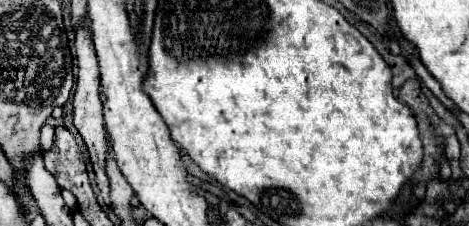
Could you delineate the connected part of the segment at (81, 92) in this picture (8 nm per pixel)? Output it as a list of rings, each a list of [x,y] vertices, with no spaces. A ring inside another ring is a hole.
[[[78,29],[76,31],[76,53],[78,53],[78,83],[76,83],[76,93],[74,93],[74,127],[82,135],[90,161],[98,179],[100,193],[104,197],[104,203],[110,205],[110,181],[106,177],[106,155],[108,155],[108,141],[106,141],[106,129],[104,129],[104,117],[102,117],[102,101],[100,101],[100,71],[98,71],[98,57],[92,45],[90,29]]]

